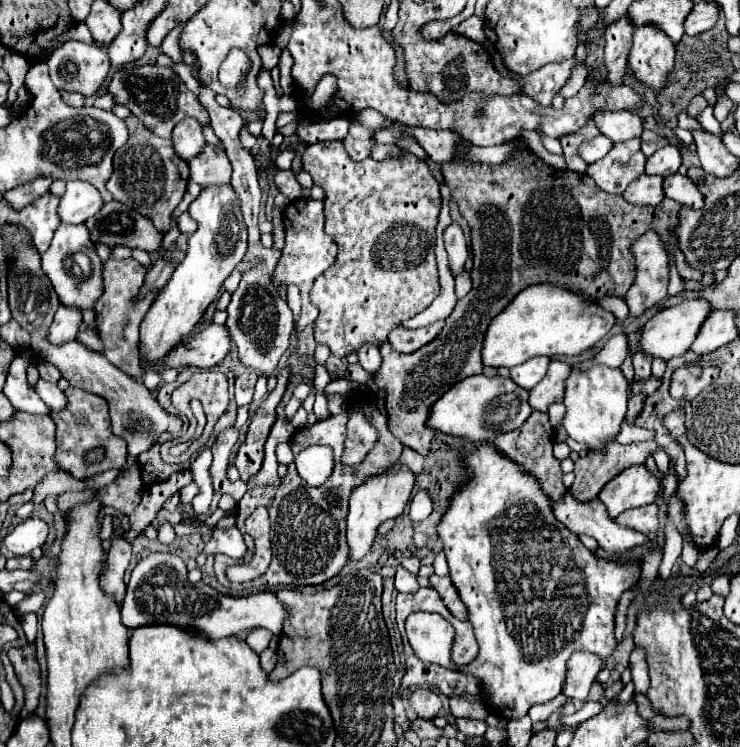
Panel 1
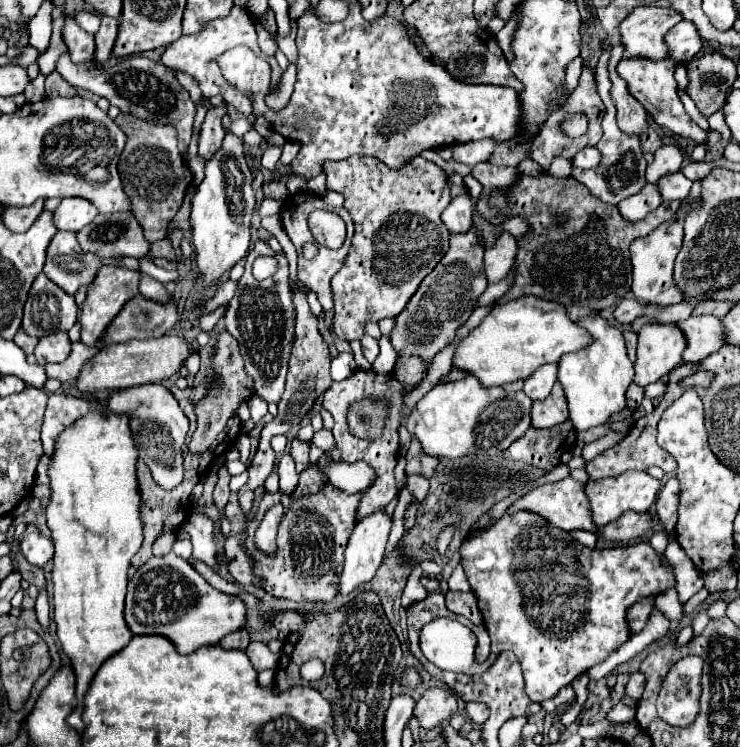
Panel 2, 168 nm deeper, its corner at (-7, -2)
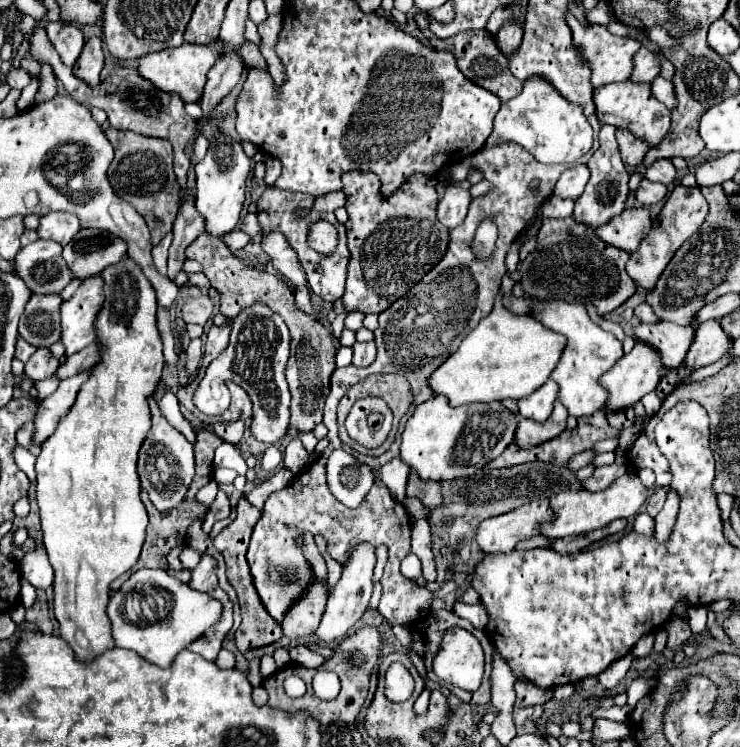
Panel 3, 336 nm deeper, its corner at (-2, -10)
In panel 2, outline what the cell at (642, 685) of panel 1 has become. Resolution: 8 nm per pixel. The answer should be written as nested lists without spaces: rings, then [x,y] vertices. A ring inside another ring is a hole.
[[[641,671],[633,673],[629,683],[627,683],[627,695],[633,697],[633,699],[640,699],[641,695],[643,695],[645,683],[647,683],[647,679],[645,679],[645,675]]]

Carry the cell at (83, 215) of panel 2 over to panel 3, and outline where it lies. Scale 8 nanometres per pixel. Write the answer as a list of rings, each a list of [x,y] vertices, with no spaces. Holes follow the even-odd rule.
[[[56,211],[56,213],[50,213],[50,215],[44,215],[40,217],[40,225],[36,229],[38,237],[40,239],[50,239],[50,241],[56,241],[60,243],[62,247],[80,231],[80,223],[74,215],[70,213],[62,213],[62,211]]]

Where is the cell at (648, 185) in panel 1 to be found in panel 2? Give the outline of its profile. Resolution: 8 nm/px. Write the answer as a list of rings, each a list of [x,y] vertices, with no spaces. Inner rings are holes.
[[[647,183],[639,195],[631,195],[631,199],[623,199],[619,203],[619,211],[629,221],[645,219],[651,211],[655,211],[663,203],[663,197],[659,195],[659,189],[655,183]]]

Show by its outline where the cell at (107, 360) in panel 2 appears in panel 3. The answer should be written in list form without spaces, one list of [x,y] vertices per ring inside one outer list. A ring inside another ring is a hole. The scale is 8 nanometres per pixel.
[[[80,371],[78,375],[64,379],[60,387],[38,405],[38,415],[34,417],[34,437],[32,437],[36,445],[42,445],[46,437],[54,433],[58,419],[70,411],[70,407],[74,405],[78,387],[82,387],[86,379],[88,379],[88,371]]]

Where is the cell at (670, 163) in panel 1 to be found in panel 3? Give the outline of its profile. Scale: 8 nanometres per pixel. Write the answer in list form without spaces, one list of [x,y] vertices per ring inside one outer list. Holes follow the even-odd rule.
[[[660,159],[654,161],[648,169],[646,169],[646,179],[662,183],[662,185],[670,185],[676,179],[676,167],[672,165],[670,159]]]

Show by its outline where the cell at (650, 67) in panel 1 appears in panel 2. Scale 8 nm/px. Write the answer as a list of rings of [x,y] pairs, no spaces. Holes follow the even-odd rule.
[[[623,59],[617,67],[619,75],[627,81],[631,95],[647,109],[647,113],[655,119],[659,127],[669,129],[675,135],[689,137],[697,143],[707,143],[707,131],[697,127],[691,117],[685,113],[683,103],[677,95],[677,81],[675,81],[675,69],[677,63],[673,59],[663,59],[663,61],[653,61],[653,59]]]

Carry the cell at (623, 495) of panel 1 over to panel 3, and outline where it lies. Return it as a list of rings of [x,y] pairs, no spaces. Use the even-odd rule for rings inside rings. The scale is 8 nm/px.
[[[622,475],[618,477],[610,487],[606,487],[604,491],[566,491],[566,493],[558,493],[550,497],[550,509],[554,511],[554,519],[542,523],[540,533],[544,537],[568,537],[568,535],[582,535],[594,529],[600,529],[608,523],[612,523],[614,519],[628,519],[634,517],[642,503],[648,499],[648,491],[642,485],[642,481],[638,479],[638,475]]]

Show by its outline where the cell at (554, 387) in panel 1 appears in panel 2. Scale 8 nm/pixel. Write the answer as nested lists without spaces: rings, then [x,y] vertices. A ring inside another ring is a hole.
[[[555,383],[551,395],[543,401],[533,401],[531,407],[531,423],[535,429],[549,429],[557,423],[563,423],[569,417],[567,409],[567,397],[563,393],[563,387]]]

